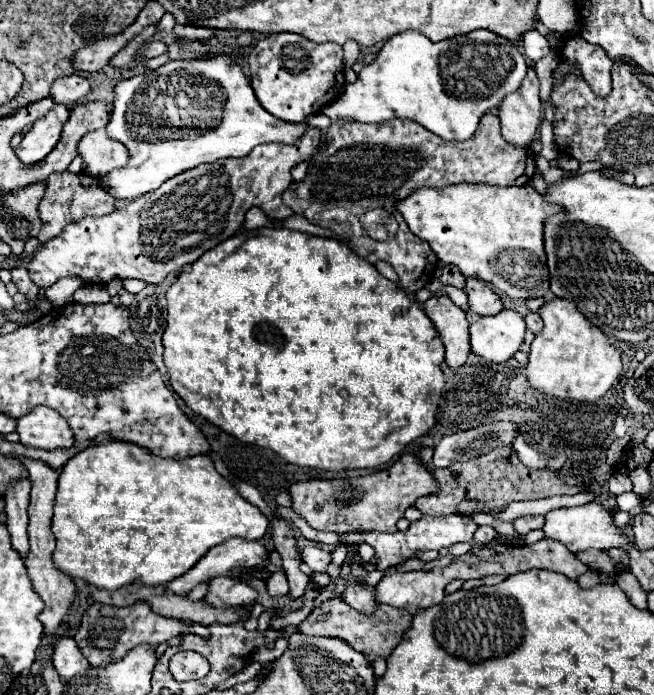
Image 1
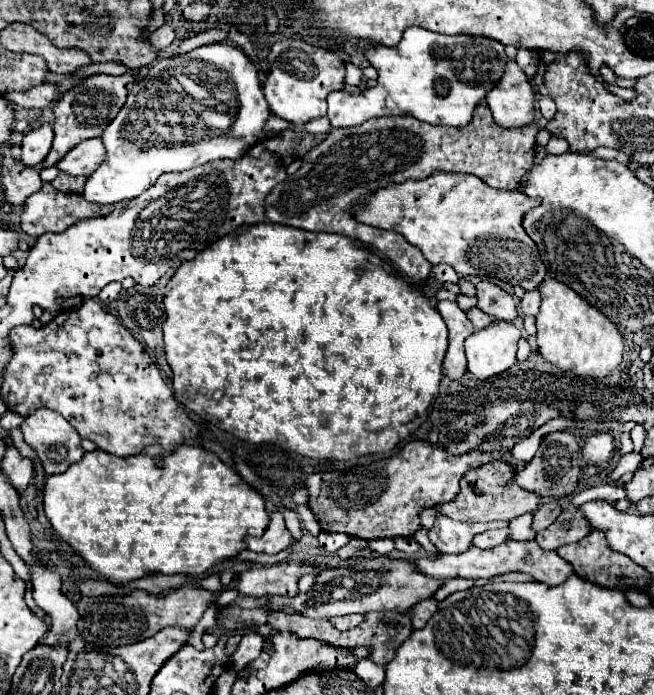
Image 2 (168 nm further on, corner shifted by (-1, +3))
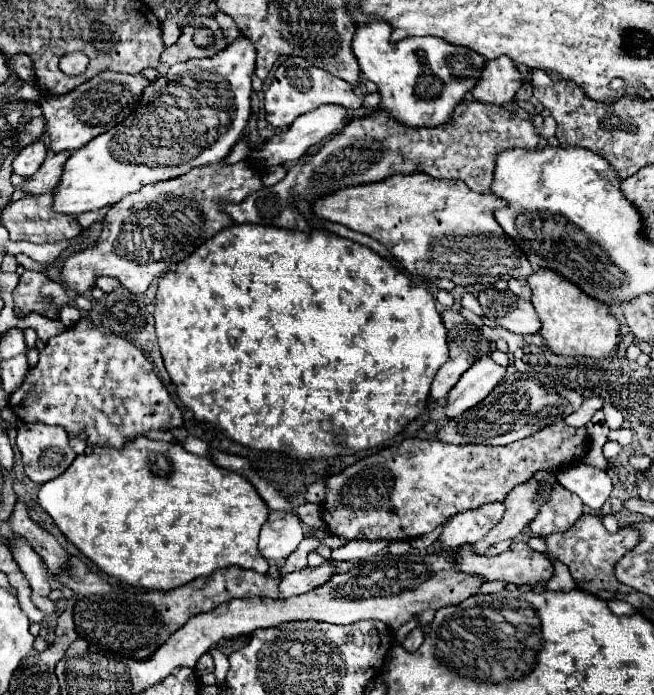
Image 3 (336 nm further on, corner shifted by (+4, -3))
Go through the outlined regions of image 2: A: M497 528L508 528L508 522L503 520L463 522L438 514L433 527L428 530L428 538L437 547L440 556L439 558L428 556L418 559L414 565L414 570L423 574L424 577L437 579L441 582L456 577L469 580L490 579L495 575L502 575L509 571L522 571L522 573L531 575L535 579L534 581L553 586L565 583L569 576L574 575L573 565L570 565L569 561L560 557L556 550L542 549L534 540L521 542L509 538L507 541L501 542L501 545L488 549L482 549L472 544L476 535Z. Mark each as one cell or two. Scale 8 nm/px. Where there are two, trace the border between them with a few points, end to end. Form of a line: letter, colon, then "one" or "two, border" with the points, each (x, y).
A: two, border (472, 544), (462, 552), (440, 554)

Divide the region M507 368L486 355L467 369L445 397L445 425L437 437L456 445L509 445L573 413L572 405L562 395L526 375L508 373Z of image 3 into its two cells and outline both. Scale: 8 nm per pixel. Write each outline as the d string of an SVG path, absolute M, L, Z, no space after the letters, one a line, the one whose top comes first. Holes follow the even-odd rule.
M490 355L478 359L460 376L445 397L445 420L460 417L477 403L483 402L507 372L508 365L497 364Z
M508 373L483 402L477 403L460 417L445 420L437 436L445 443L456 445L479 444L486 446L509 445L525 439L539 429L563 421L573 413L572 405L553 389L519 373Z

